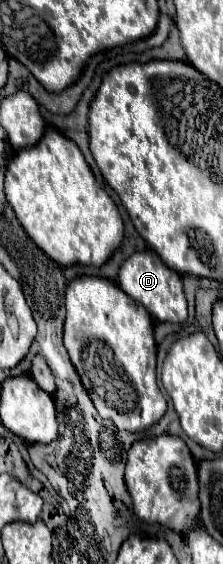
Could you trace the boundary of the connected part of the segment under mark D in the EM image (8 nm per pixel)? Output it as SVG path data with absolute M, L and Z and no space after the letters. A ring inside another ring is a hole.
M143 250L131 254L119 268L119 286L133 300L143 304L147 312L157 322L185 322L187 320L187 300L183 292L181 276L167 268L163 260L153 250Z

